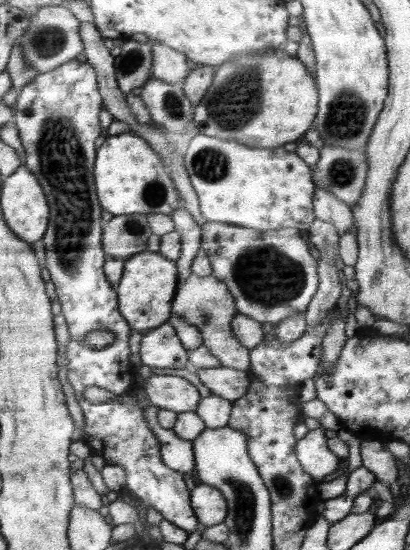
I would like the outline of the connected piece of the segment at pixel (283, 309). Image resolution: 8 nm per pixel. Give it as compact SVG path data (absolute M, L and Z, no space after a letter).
M206 221L202 224L202 250L211 259L212 275L227 283L232 296L235 296L235 307L239 314L252 317L261 323L277 325L292 316L304 315L311 300L316 295L318 276L316 260L310 256L306 240L298 234L296 227L283 228L278 231L260 231L254 228L241 227L236 224Z

